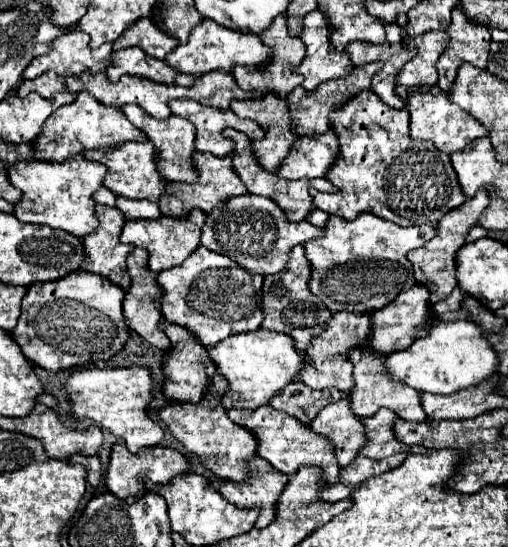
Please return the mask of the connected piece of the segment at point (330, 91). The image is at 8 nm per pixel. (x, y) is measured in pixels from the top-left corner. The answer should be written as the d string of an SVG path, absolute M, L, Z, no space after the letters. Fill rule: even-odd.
M367 63L361 67L355 67L349 77L341 77L341 79L331 79L327 83L321 83L315 91L305 91L303 87L295 87L287 97L287 105L291 109L291 129L295 129L295 133L299 135L311 135L311 133L327 133L329 125L327 125L327 115L335 109L339 109L341 105L345 105L349 99L353 99L359 91L365 91L371 87L371 77L377 73L377 69L381 69L379 63Z

